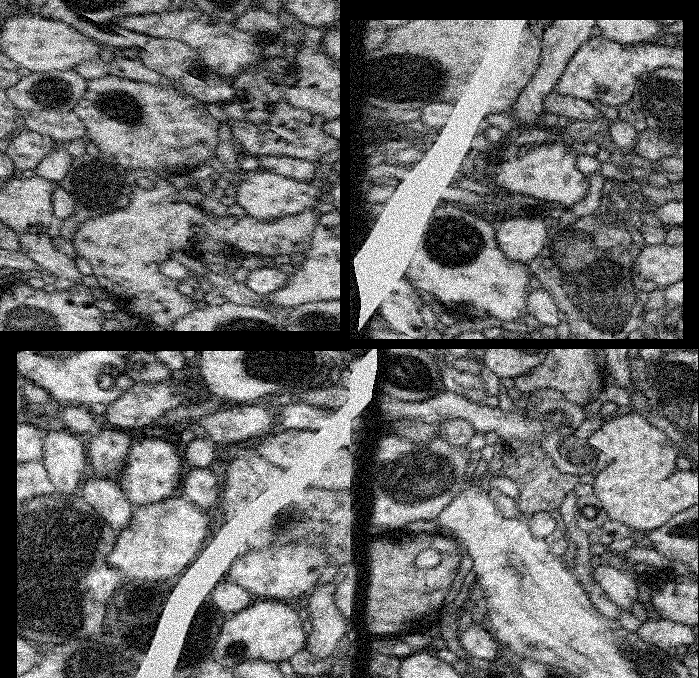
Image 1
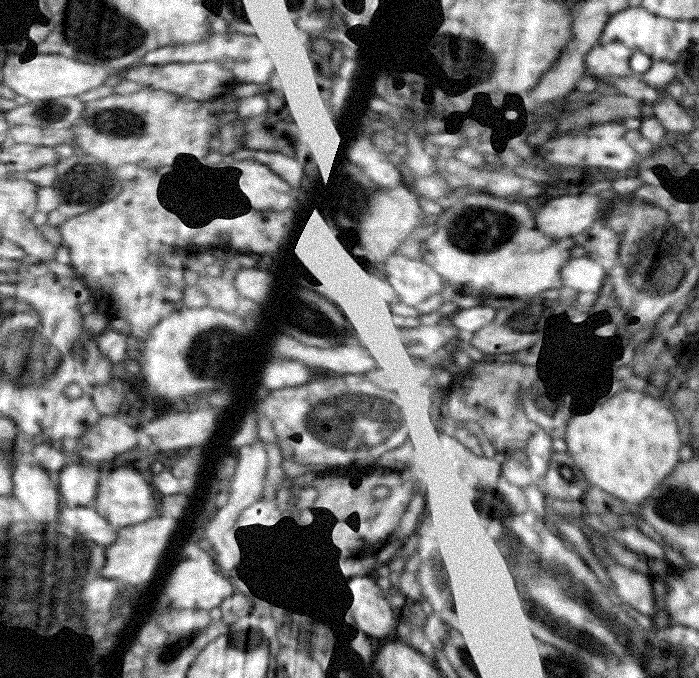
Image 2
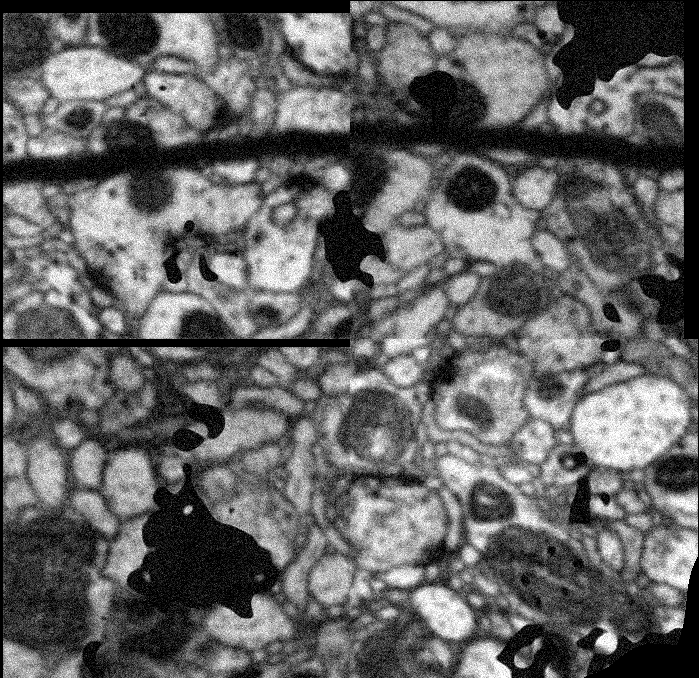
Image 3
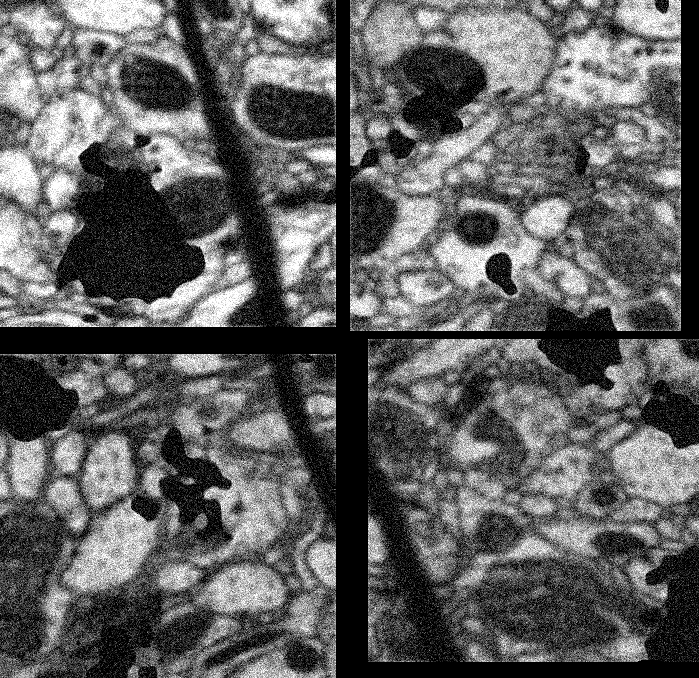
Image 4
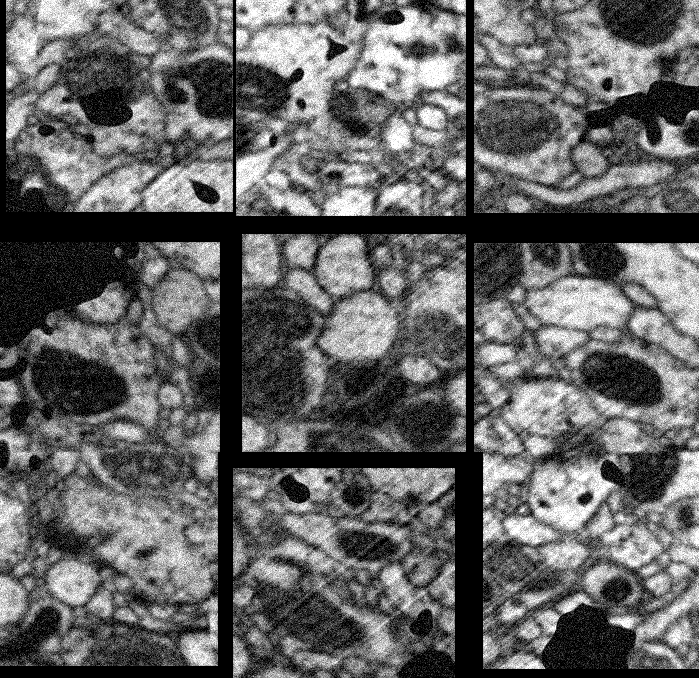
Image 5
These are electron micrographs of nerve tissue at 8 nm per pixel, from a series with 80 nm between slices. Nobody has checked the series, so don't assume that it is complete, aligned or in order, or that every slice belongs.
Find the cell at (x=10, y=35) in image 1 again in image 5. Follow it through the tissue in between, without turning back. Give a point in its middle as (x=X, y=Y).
(x=580, y=302)

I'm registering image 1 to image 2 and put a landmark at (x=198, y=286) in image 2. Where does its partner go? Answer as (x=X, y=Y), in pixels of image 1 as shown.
(x=217, y=290)

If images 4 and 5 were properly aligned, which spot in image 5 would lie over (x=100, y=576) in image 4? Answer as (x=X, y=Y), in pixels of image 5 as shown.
(x=353, y=348)

